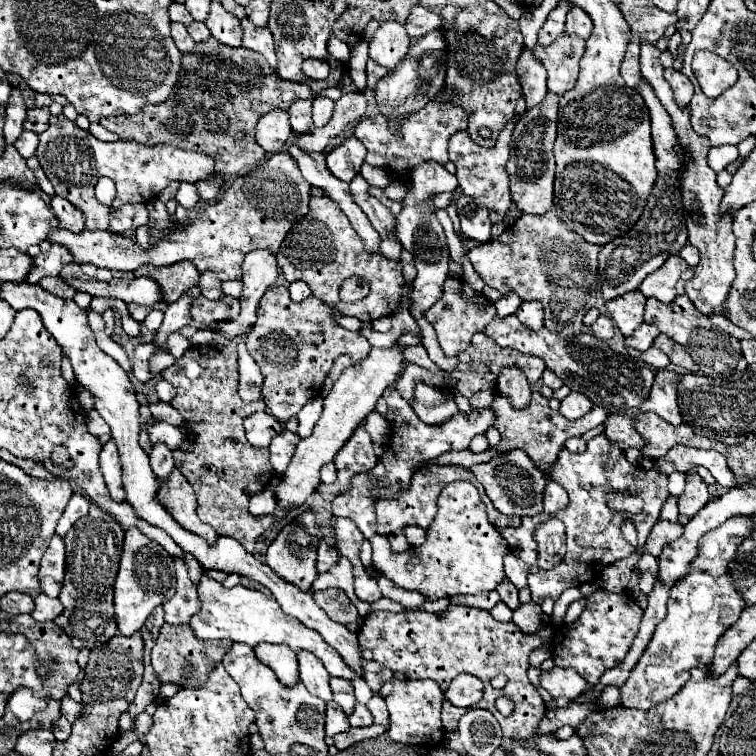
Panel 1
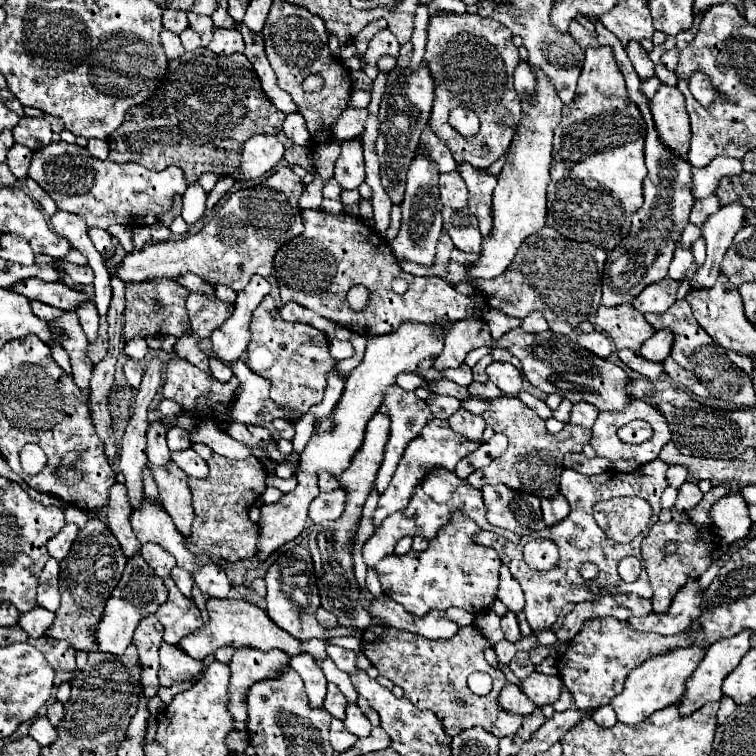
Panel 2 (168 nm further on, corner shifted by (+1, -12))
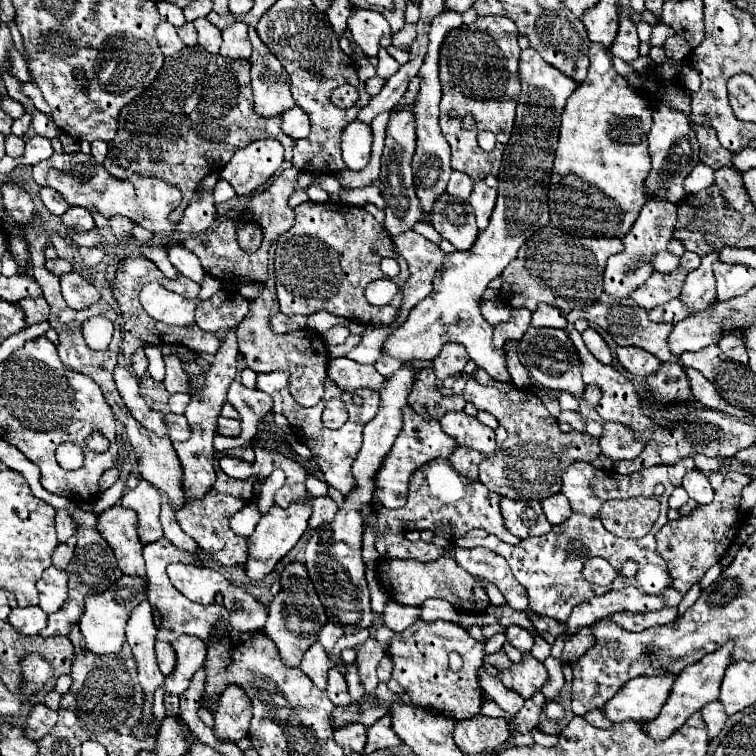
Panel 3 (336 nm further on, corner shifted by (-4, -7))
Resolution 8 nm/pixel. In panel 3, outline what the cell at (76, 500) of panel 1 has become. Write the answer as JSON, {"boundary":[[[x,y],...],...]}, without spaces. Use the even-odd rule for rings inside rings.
{"boundary":[[[70,537],[66,543],[62,543],[62,545],[56,547],[54,557],[52,557],[54,567],[58,567],[58,569],[66,569],[68,567],[68,563],[72,559],[72,553],[74,553],[74,545],[76,545],[76,539]]]}

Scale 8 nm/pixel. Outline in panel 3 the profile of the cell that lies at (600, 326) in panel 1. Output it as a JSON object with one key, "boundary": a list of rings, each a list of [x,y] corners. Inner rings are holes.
{"boundary":[[[588,327],[586,331],[582,331],[582,339],[584,339],[588,351],[590,351],[600,363],[606,363],[606,365],[612,363],[612,353],[610,353],[606,341],[604,341],[592,327]]]}

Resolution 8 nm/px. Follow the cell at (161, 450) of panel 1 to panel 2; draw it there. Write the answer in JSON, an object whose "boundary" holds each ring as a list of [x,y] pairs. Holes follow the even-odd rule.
{"boundary":[[[159,420],[151,422],[147,428],[147,456],[153,466],[163,466],[165,462],[169,462],[169,448],[165,442],[165,434],[167,430]]]}

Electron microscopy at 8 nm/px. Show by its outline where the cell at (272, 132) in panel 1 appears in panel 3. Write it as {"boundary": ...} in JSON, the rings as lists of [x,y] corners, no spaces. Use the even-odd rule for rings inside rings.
{"boundary":[[[254,141],[234,153],[230,163],[220,171],[220,177],[234,187],[236,195],[248,197],[268,183],[268,179],[280,169],[282,161],[284,149],[278,141]]]}

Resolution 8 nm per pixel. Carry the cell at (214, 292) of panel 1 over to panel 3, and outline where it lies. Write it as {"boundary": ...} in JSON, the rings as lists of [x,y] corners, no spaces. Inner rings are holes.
{"boundary":[[[142,245],[142,247],[140,247],[140,253],[142,253],[146,259],[150,259],[150,261],[164,273],[164,277],[174,277],[174,275],[178,275],[178,271],[176,271],[176,269],[172,267],[172,263],[168,261],[166,249],[164,249],[162,245],[154,245],[154,247]]]}

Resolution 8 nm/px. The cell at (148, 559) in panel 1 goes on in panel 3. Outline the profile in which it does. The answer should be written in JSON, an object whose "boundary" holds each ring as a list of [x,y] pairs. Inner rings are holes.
{"boundary":[[[122,575],[112,587],[108,587],[102,593],[94,593],[86,597],[86,609],[84,615],[78,623],[82,639],[84,639],[84,649],[94,655],[106,655],[106,653],[118,653],[126,641],[124,627],[126,621],[132,613],[132,609],[146,599],[146,587],[140,579]]]}

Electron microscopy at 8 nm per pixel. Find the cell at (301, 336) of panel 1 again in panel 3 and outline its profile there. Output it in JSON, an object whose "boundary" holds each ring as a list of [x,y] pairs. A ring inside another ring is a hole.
{"boundary":[[[268,289],[258,295],[258,299],[250,301],[250,313],[246,319],[236,327],[238,335],[238,349],[244,355],[246,365],[254,373],[270,373],[276,369],[286,369],[290,371],[290,393],[294,401],[302,407],[314,407],[324,393],[322,379],[326,377],[326,363],[328,363],[328,349],[322,341],[322,337],[310,329],[300,329],[288,335],[274,335],[270,331],[268,319],[272,315],[274,299],[268,293]]]}

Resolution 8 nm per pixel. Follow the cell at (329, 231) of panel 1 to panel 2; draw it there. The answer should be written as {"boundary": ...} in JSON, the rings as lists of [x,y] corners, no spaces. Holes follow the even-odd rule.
{"boundary":[[[303,210],[301,218],[305,232],[291,242],[285,242],[275,254],[275,276],[281,288],[283,304],[297,302],[361,336],[389,334],[409,320],[429,324],[439,320],[479,316],[479,310],[473,306],[473,302],[467,296],[455,292],[453,286],[443,278],[419,278],[403,272],[397,264],[397,258],[389,250],[385,236],[365,226],[361,218],[357,220],[349,214],[329,216],[329,212],[323,210]],[[323,262],[325,266],[329,264],[329,272],[315,268]],[[395,278],[403,278],[409,284],[409,290],[403,296],[395,294],[391,288]],[[355,284],[363,284],[371,292],[371,302],[363,312],[353,312],[345,302],[347,290]]]}

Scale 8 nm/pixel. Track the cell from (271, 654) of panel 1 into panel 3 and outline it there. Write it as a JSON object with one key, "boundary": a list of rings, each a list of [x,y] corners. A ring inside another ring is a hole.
{"boundary":[[[230,685],[218,703],[218,709],[214,713],[214,737],[218,741],[238,741],[248,735],[252,719],[252,707],[250,699],[242,693],[240,687]]]}

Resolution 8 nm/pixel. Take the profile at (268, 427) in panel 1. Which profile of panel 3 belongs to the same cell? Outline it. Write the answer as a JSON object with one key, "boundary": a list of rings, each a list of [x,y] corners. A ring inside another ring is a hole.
{"boundary":[[[220,417],[218,419],[218,435],[224,435],[224,437],[234,437],[240,433],[240,421],[236,419],[226,419],[226,417]]]}

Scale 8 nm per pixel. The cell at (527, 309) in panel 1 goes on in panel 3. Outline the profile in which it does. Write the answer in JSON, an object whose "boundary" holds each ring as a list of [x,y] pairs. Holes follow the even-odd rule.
{"boundary":[[[540,303],[538,309],[532,313],[532,327],[566,327],[566,313],[558,311],[558,307],[550,307],[546,303]]]}

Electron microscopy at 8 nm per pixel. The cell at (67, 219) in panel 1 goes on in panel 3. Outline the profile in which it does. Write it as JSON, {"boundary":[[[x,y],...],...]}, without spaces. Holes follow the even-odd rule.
{"boundary":[[[70,207],[64,215],[62,215],[62,221],[66,227],[76,227],[76,229],[82,229],[82,231],[90,231],[94,229],[94,219],[92,215],[82,209],[82,207]]]}

